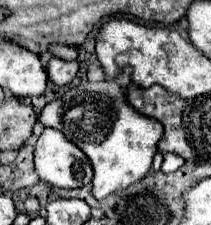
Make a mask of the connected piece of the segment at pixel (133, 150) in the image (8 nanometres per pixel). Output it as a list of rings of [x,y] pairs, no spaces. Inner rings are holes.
[[[125,68],[117,80],[105,80],[99,84],[83,80],[63,98],[47,104],[39,114],[39,122],[45,128],[57,128],[87,154],[95,172],[93,196],[97,200],[105,200],[107,196],[141,182],[151,172],[157,142],[163,136],[163,126],[157,120],[139,114],[125,102],[125,90],[131,84],[127,76],[129,72]]]

